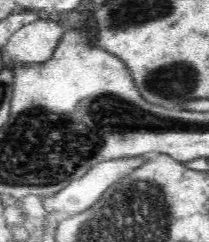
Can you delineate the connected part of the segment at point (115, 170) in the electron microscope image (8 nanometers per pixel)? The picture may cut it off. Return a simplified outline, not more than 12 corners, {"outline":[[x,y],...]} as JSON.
{"outline":[[150,154],[112,157],[40,199],[59,220],[88,210]]}

